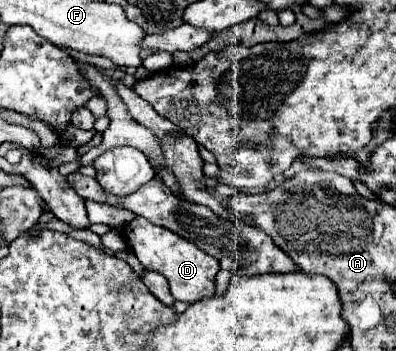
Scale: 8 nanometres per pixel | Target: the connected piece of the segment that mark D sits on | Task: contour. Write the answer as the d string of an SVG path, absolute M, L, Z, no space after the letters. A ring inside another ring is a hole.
M145 218L133 220L125 228L125 238L127 238L129 248L135 252L135 256L139 258L139 262L145 268L157 270L167 278L175 300L193 304L203 298L211 298L215 294L215 274L219 272L219 262L213 256L199 250L189 240L173 234L171 230L167 230L163 226L155 226Z

